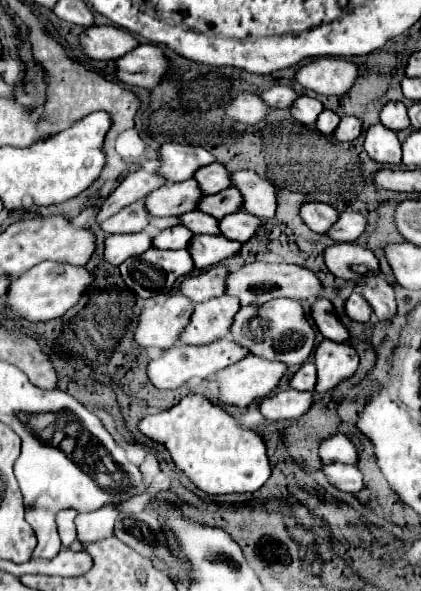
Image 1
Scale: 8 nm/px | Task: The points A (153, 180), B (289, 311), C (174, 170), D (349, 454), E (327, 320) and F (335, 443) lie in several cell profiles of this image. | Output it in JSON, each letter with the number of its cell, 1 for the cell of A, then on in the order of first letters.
{"A":1,"B":2,"C":3,"D":4,"E":5,"F":4}

